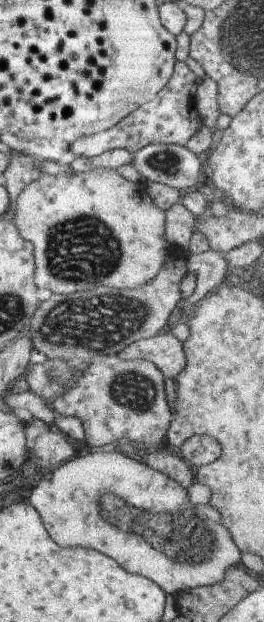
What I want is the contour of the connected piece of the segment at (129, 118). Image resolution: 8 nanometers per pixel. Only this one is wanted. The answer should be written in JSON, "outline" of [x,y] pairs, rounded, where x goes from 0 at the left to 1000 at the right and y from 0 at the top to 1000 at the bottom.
{"outline":[[[659,100],[636,133],[557,166],[519,172],[424,204],[383,212],[280,222],[258,240],[295,252],[337,254],[379,249],[413,240],[473,240],[504,248],[561,232],[705,233],[727,215],[765,203],[735,178],[735,156],[750,125],[697,100]]]}

